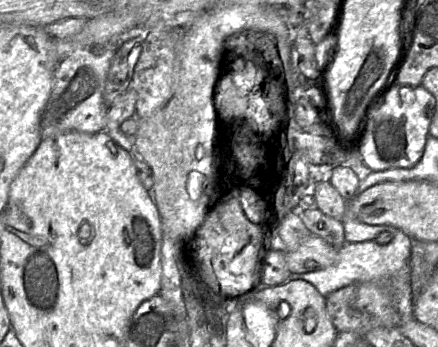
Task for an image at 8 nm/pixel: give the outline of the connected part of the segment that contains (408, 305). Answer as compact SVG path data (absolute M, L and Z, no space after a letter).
M394 230L394 235L396 235L396 237L393 237L394 241L391 240L387 245L379 245L375 241L345 243L342 248L338 249L337 260L328 268L291 275L290 279L310 283L323 297L327 297L330 293L353 283L384 281L390 294L396 300L397 308L404 318L404 322L415 319L409 266L412 238L400 230Z

